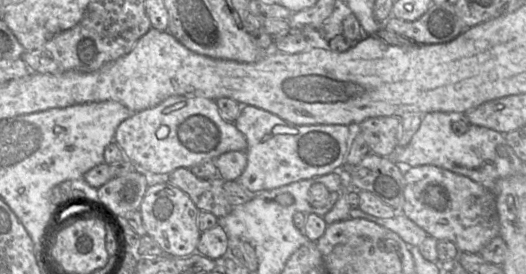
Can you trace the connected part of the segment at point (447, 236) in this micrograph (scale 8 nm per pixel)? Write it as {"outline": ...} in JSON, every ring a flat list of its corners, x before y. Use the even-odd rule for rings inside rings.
{"outline":[[434,165,406,168,404,179,404,203,399,212,437,240,453,242,460,253,479,253,494,237,499,236,499,217,495,195,470,178]]}

